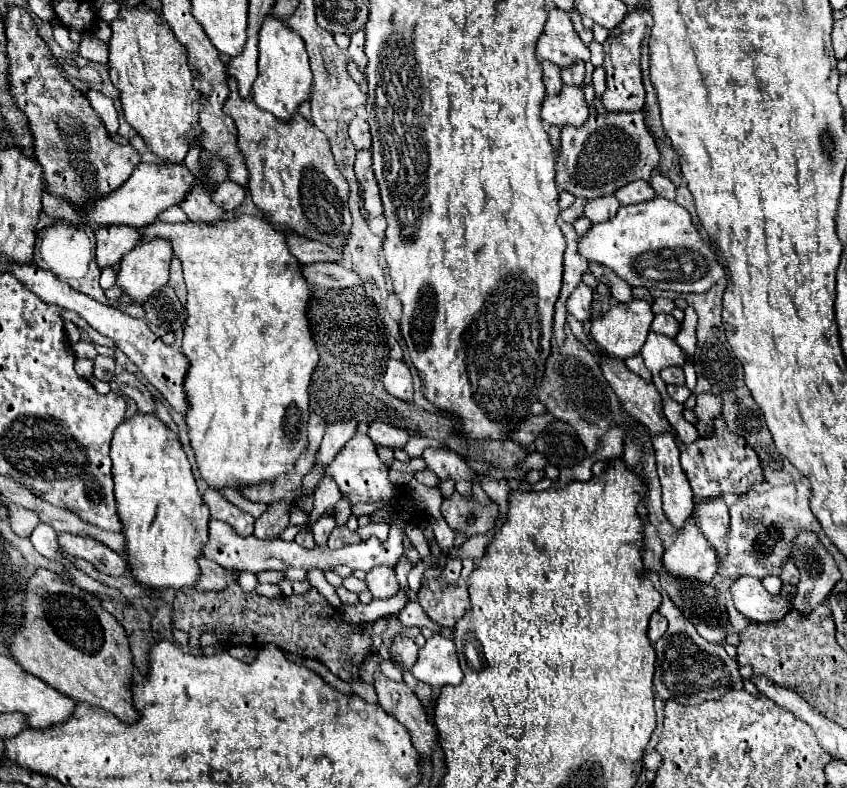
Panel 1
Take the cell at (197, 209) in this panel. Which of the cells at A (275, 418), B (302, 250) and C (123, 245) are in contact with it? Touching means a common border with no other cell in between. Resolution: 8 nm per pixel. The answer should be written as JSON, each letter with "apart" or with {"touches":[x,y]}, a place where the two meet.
{"A":{"touches":[206,222]},"B":"apart","C":"apart"}

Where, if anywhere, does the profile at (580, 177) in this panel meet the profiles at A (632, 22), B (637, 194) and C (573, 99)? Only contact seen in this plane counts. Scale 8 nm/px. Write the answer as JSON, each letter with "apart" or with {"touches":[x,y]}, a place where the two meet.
{"A":{"touches":[624,111]},"B":{"touches":[631,182]},"C":{"touches":[577,126]}}

